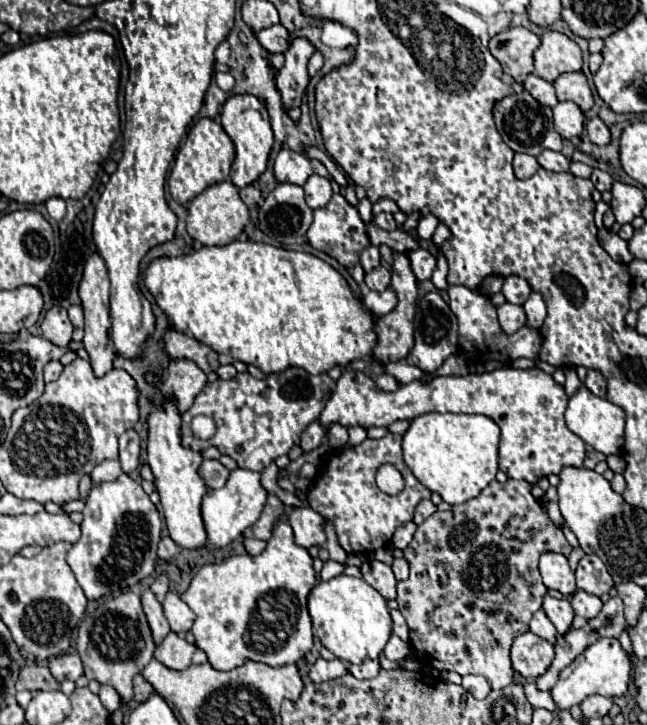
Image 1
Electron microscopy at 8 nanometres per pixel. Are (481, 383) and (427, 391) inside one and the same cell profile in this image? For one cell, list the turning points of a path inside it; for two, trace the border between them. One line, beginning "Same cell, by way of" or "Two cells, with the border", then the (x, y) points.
Same cell, by way of (440, 382)

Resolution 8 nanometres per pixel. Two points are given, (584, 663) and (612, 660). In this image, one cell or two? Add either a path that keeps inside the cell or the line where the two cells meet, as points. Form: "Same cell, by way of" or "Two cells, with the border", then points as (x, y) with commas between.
Same cell, by way of (593, 670)

